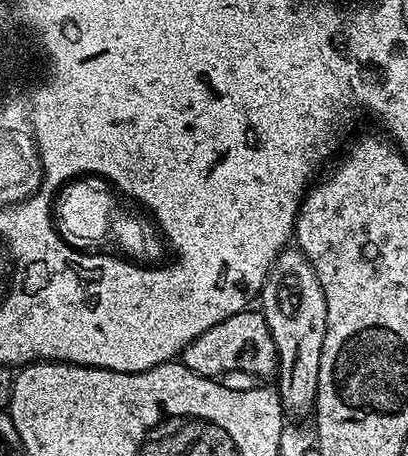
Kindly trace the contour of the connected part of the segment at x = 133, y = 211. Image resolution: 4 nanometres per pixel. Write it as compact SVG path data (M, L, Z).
M82 171L77 177L72 177L63 184L63 188L56 196L56 200L50 207L50 223L56 229L62 239L62 243L67 246L74 246L76 251L82 254L97 254L107 258L111 263L118 263L120 266L128 265L128 261L142 261L142 263L152 263L154 269L164 269L172 267L172 259L176 253L173 237L164 233L165 220L157 214L157 206L150 204L146 209L136 205L135 194L124 193L124 195L114 195L112 185L102 185L102 179L96 181L92 171Z

